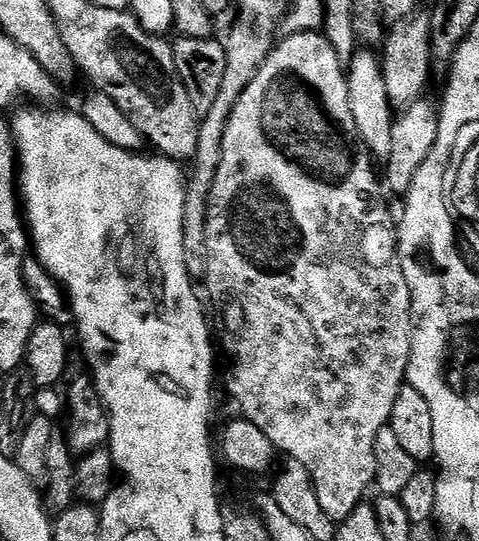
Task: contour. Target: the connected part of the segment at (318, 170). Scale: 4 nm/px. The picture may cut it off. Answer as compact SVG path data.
M320 31L295 33L293 35L286 35L274 47L273 53L267 58L265 65L261 67L259 74L255 74L251 86L247 86L247 90L243 90L239 102L235 102L235 110L231 110L231 118L227 122L227 130L223 134L223 162L219 162L219 170L215 174L215 182L211 186L211 194L209 195L209 205L207 206L207 270L205 271L205 279L203 281L203 287L209 291L209 300L213 303L213 312L217 315L215 332L219 337L220 347L222 344L225 347L226 354L233 359L233 365L229 368L230 398L241 407L240 415L244 419L250 420L255 426L259 426L259 430L263 430L263 434L267 434L267 438L278 453L286 452L286 457L289 460L299 462L307 470L307 474L311 474L313 485L319 494L319 503L323 505L323 510L326 514L338 522L345 520L347 514L351 514L351 510L355 510L355 506L359 506L366 499L365 491L368 488L372 489L374 487L375 454L373 453L373 447L375 446L375 438L379 434L379 430L387 427L389 415L395 404L395 398L399 394L399 390L406 383L405 371L409 365L409 349L411 347L411 294L407 290L407 282L403 278L403 270L401 267L395 266L398 263L395 216L389 213L389 204L385 201L386 193L383 191L383 184L379 179L378 169L377 172L373 169L373 164L375 165L374 157L365 151L361 138L357 135L355 118L351 115L351 98L347 90L347 82L345 81L346 75L347 72L343 67L343 61L337 56L331 46L331 42L327 40L324 34Z

